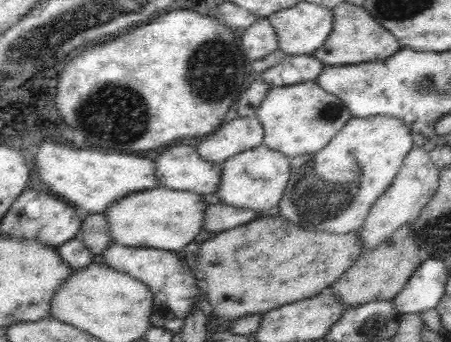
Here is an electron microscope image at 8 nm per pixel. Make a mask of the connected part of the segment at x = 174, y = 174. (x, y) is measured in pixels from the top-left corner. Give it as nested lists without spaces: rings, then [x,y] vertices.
[[[192,142],[178,143],[152,159],[160,187],[202,196],[216,194],[220,186],[221,163],[202,160]]]

